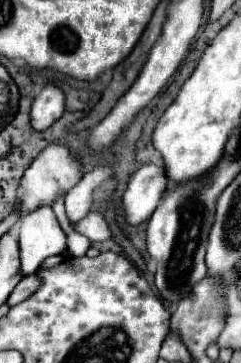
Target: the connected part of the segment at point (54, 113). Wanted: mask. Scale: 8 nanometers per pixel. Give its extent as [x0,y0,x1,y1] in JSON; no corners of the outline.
[30,85,64,131]

